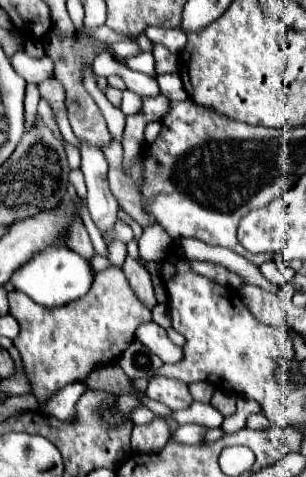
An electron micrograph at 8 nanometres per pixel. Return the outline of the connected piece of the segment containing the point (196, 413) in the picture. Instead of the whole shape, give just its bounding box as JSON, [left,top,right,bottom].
[172,403,224,427]

